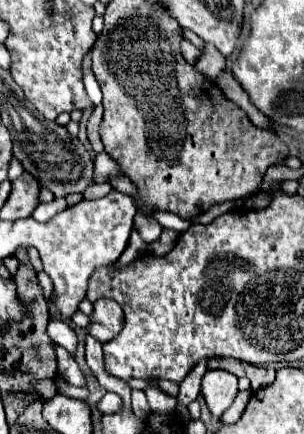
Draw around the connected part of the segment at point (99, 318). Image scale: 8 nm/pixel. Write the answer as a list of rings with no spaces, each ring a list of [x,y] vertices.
[[[98,299],[94,303],[94,313],[90,315],[90,319],[92,323],[88,331],[102,343],[114,339],[116,333],[120,333],[120,329],[124,327],[124,311],[116,301],[110,299]]]

